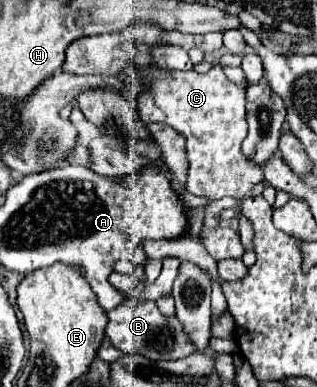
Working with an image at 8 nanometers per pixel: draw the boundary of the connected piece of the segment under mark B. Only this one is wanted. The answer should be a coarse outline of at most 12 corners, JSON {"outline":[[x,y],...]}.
{"outline":[[134,298],[108,312],[124,354],[178,360],[196,350],[176,316]]}

